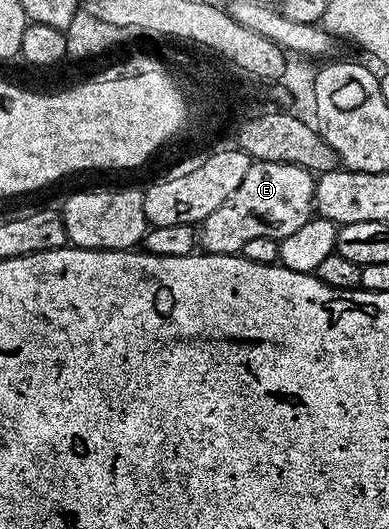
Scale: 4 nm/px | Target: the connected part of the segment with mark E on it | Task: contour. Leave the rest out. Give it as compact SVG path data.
M252 161L247 174L243 174L243 182L239 182L239 190L235 190L219 210L211 210L211 214L201 221L200 247L211 256L231 256L240 253L241 248L255 238L271 238L279 242L287 238L287 234L295 234L299 226L315 215L314 187L314 173L299 165Z

